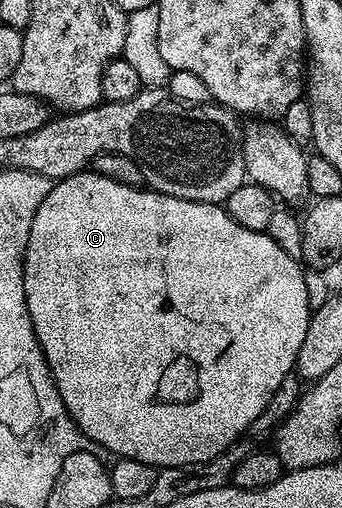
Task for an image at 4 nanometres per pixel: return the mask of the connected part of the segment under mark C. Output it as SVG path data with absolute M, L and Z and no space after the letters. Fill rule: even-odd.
M88 169L58 180L45 201L41 201L37 217L33 217L33 229L29 229L27 252L23 254L23 284L35 336L57 385L57 393L61 393L61 401L75 426L82 435L92 439L96 448L112 451L112 456L145 461L151 467L162 469L209 461L234 447L250 432L253 421L269 405L281 381L295 371L297 353L301 341L305 341L305 329L309 329L312 313L305 267L301 263L285 253L266 231L237 225L218 203L198 203L143 187L121 185Z

